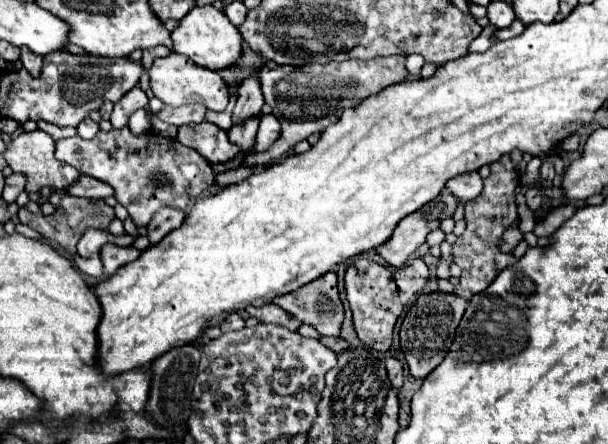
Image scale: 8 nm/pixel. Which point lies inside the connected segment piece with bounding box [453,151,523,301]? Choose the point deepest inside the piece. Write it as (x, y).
(477, 252)

